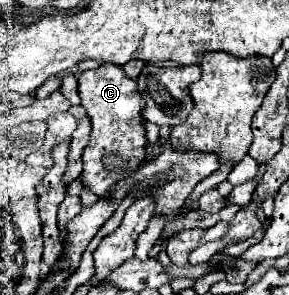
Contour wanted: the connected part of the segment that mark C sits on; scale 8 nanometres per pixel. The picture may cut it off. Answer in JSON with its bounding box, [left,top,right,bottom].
[77,63,145,197]

